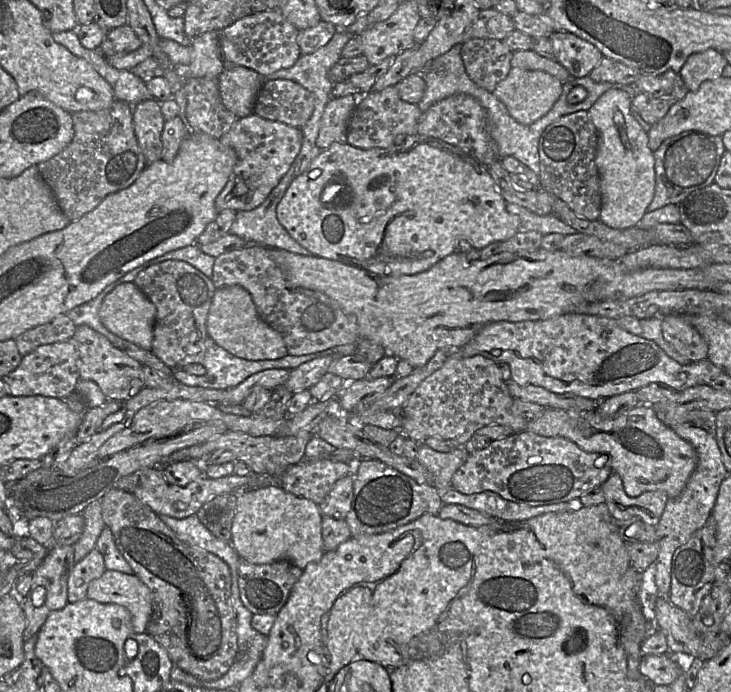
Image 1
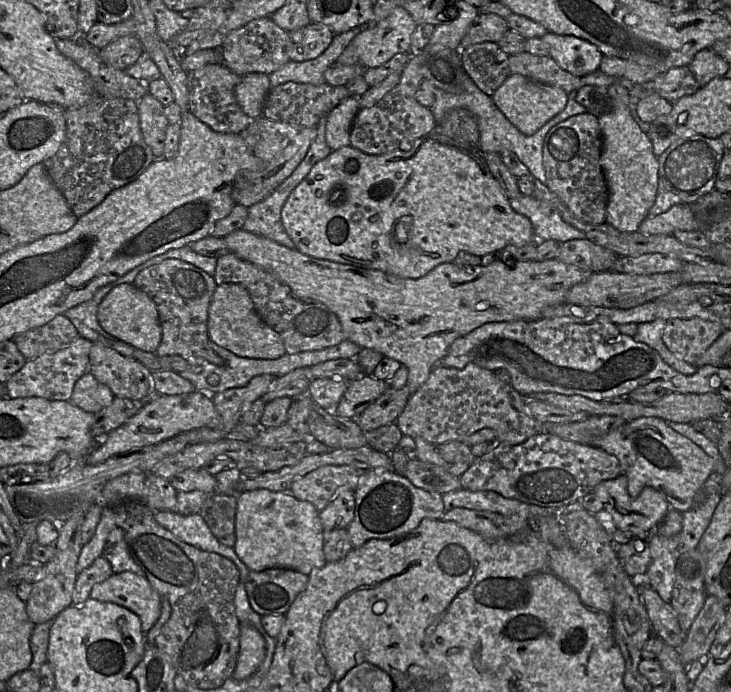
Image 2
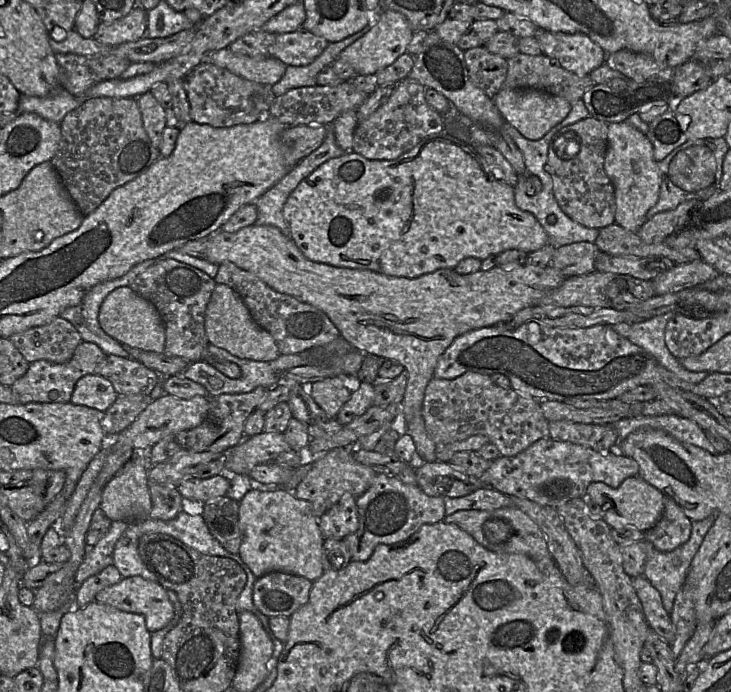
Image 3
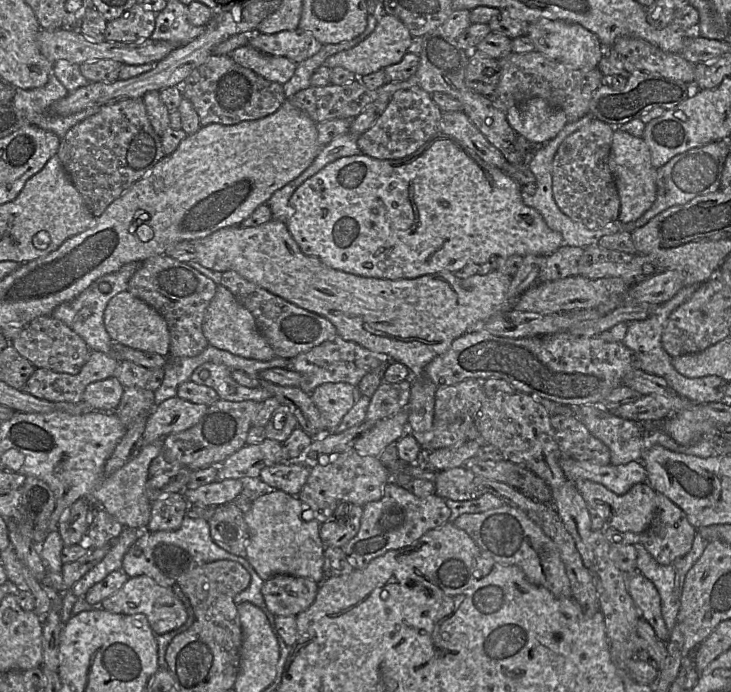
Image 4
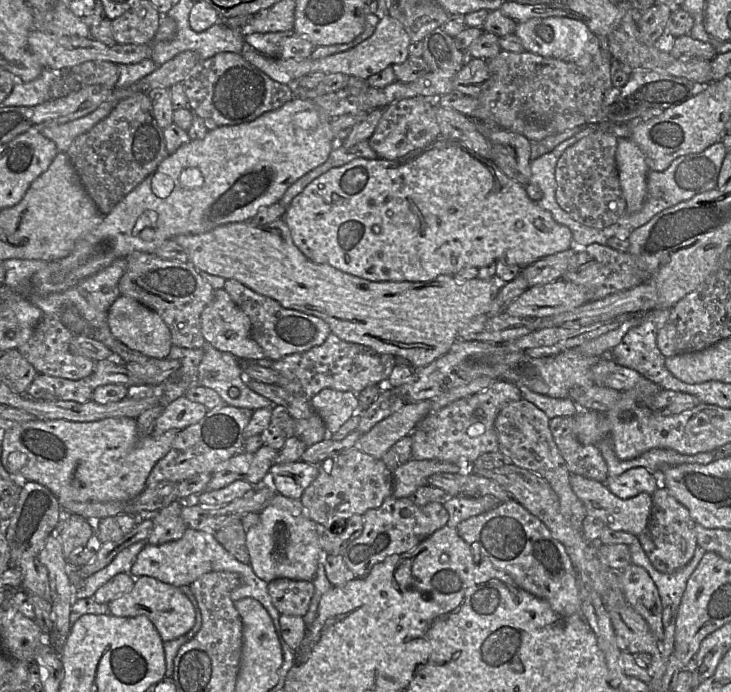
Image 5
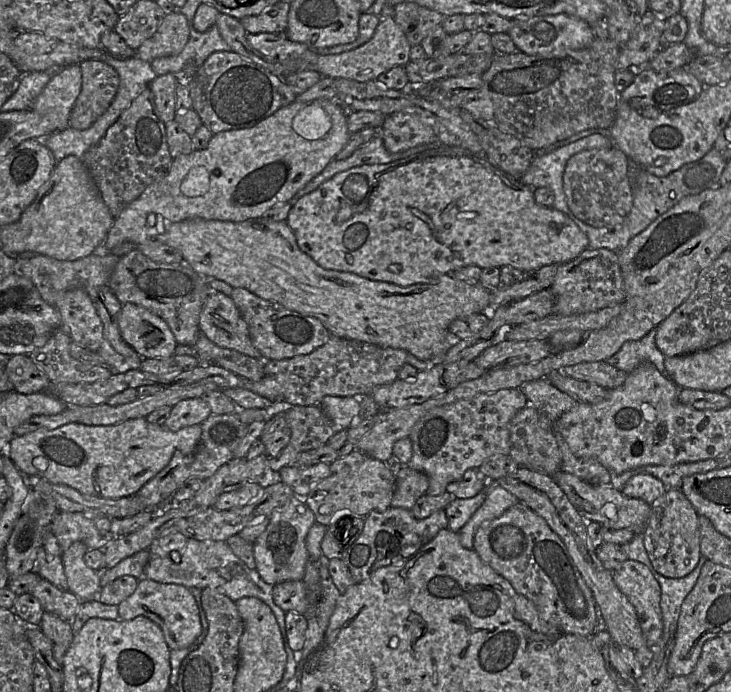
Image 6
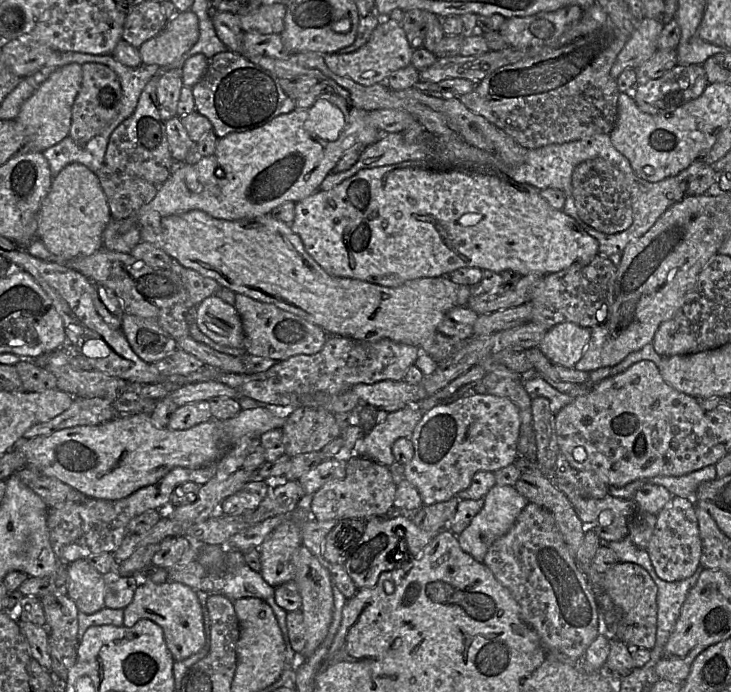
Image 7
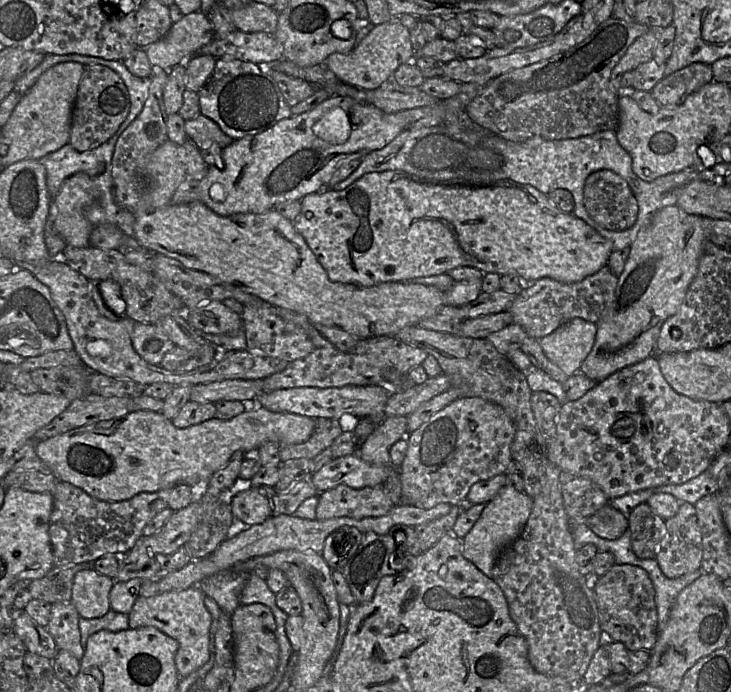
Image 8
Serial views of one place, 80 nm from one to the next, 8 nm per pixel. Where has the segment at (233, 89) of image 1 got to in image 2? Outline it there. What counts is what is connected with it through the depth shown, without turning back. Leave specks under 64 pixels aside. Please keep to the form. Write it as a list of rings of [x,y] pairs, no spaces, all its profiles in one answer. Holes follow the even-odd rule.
[[[252,72],[240,77],[234,89],[236,100],[243,112],[256,119],[262,116],[271,85],[267,74]]]

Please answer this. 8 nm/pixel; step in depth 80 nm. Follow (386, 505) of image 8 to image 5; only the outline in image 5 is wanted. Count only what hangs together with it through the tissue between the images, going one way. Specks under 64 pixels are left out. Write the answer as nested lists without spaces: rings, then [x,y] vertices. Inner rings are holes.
[[[355,448],[324,460],[318,467],[317,478],[304,490],[300,501],[308,510],[310,518],[324,527],[342,521],[343,514],[346,514],[346,517],[352,514],[364,515],[370,509],[379,508],[384,500],[393,494],[393,475],[386,464],[381,459]]]

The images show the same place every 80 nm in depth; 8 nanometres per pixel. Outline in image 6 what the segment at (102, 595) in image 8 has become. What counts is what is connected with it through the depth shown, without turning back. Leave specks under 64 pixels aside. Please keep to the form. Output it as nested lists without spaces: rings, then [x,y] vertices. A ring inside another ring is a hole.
[[[74,542],[62,552],[64,571],[68,581],[68,591],[81,602],[98,600],[103,587],[100,585],[100,573],[87,566],[84,555],[87,546],[83,542]]]

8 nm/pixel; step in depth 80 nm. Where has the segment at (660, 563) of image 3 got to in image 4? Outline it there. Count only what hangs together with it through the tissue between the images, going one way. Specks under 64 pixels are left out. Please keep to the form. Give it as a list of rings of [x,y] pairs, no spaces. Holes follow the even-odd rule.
[[[696,533],[690,551],[668,565],[658,563],[641,543],[633,544],[637,550],[637,570],[657,588],[662,617],[670,633],[676,624],[686,575],[702,555],[707,543]]]

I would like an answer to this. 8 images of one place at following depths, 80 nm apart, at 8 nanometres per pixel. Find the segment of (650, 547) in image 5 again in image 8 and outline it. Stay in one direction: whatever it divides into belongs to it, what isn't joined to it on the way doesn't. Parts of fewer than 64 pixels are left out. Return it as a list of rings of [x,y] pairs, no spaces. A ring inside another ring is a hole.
[[[680,502],[675,516],[665,520],[665,535],[655,560],[668,578],[677,578],[701,568],[702,538],[693,504]]]

